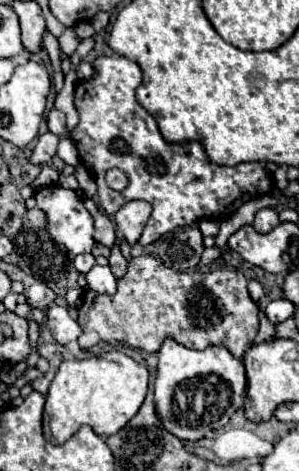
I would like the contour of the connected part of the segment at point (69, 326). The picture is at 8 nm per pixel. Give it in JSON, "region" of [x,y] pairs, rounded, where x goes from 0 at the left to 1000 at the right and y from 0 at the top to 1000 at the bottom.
{"region":[[[171,648],[157,656],[157,690],[164,690],[171,711],[204,732],[217,732],[217,728],[231,728],[271,711],[258,682],[231,669],[224,652],[204,652],[204,648]]]}

